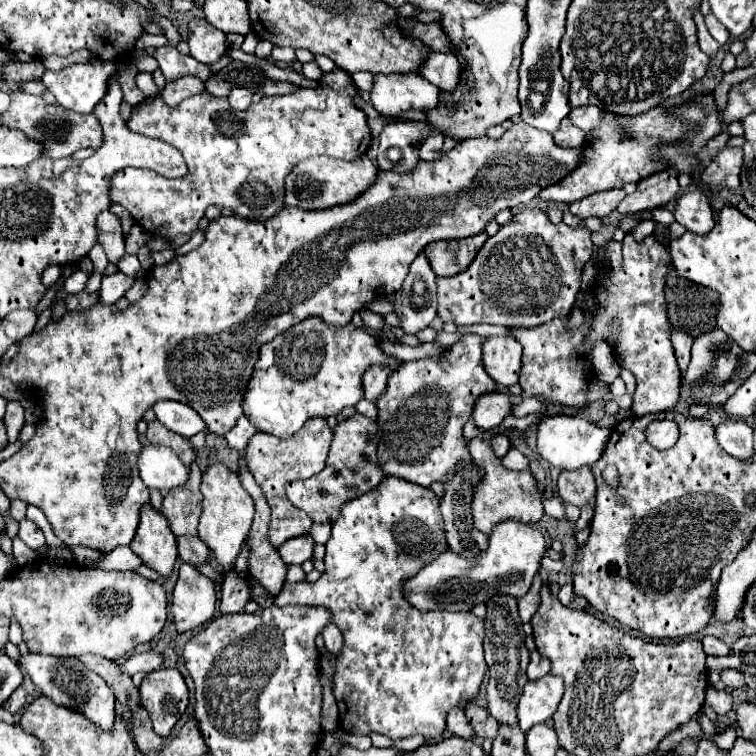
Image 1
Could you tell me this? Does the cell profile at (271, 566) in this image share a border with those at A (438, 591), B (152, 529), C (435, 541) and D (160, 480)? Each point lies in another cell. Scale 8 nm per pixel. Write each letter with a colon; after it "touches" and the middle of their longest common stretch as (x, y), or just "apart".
A: apart
B: apart
C: touches (280, 590)
D: apart

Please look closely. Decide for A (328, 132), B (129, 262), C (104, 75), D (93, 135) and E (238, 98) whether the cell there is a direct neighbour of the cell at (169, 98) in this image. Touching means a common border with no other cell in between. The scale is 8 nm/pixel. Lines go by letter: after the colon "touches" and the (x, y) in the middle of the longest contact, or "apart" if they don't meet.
A: touches (180, 102)
B: apart
C: apart
D: apart
E: apart

